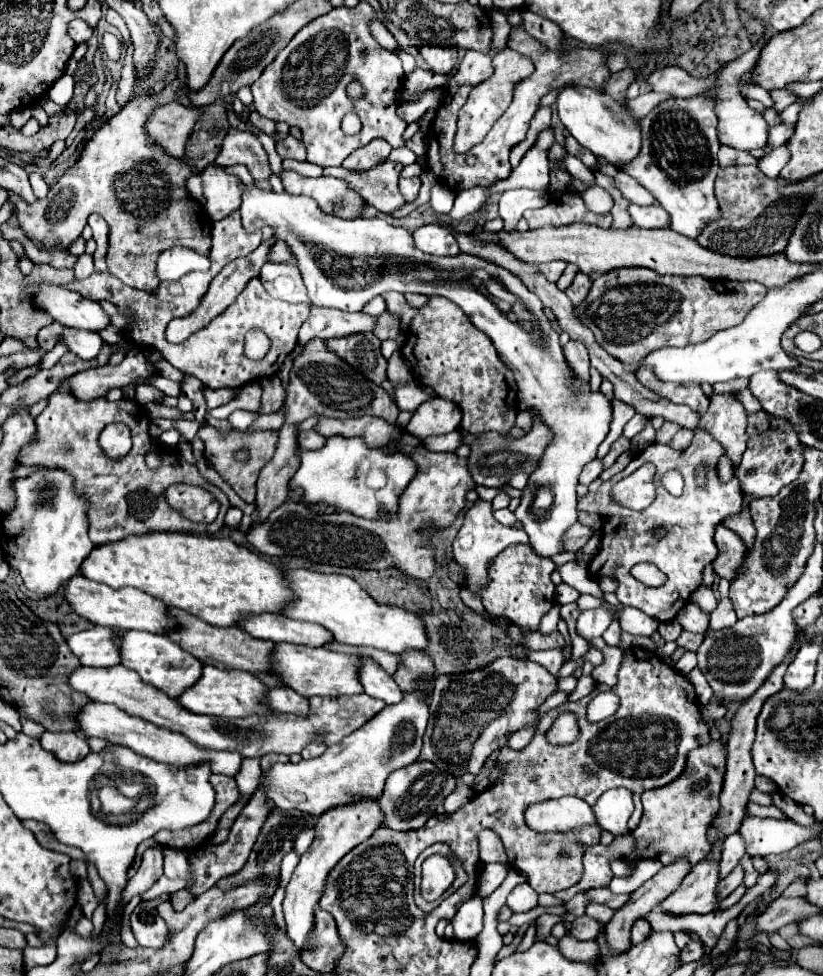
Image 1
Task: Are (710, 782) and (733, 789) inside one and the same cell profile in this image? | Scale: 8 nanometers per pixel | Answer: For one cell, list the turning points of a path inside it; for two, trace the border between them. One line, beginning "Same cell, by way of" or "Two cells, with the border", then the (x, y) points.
Two cells, with the border (711, 847), (707, 841), (707, 833), (711, 821), (715, 820), (720, 809), (720, 794), (724, 785), (727, 760), (725, 743)

